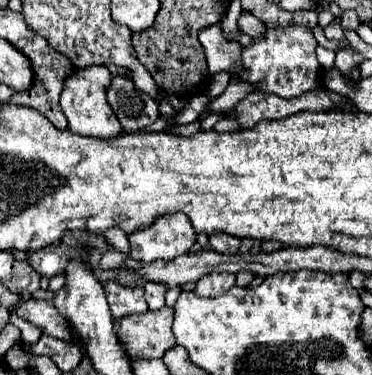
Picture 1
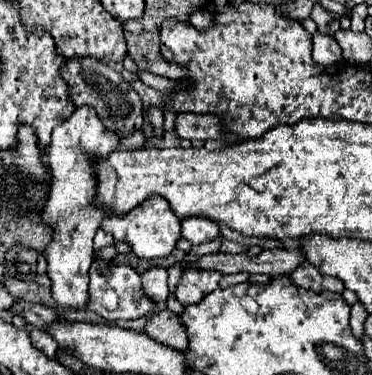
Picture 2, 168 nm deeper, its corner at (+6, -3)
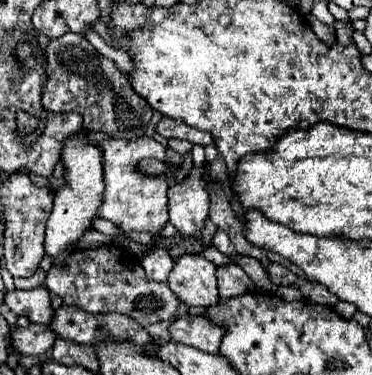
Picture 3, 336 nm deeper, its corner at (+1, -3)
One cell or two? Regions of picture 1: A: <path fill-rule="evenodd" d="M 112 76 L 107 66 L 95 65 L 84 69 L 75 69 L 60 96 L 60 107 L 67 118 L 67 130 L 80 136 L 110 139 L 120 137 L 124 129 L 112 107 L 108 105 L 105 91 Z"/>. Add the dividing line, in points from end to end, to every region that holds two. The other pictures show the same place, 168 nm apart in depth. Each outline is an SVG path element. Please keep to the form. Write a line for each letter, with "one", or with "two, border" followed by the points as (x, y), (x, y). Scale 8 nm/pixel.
A: one

